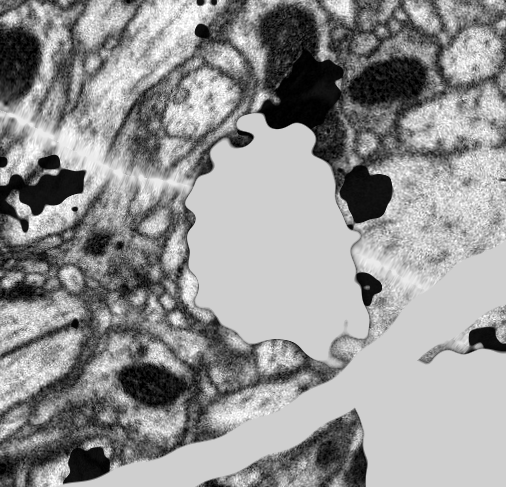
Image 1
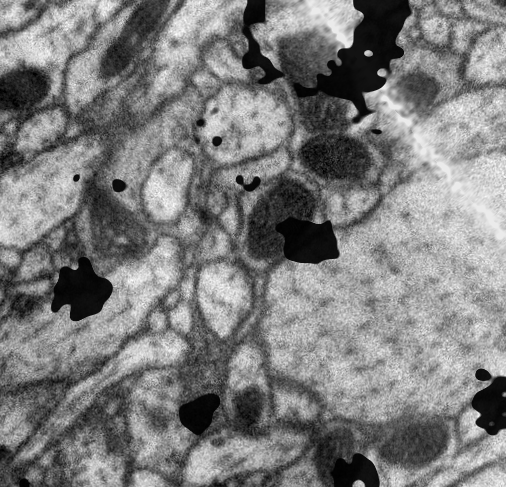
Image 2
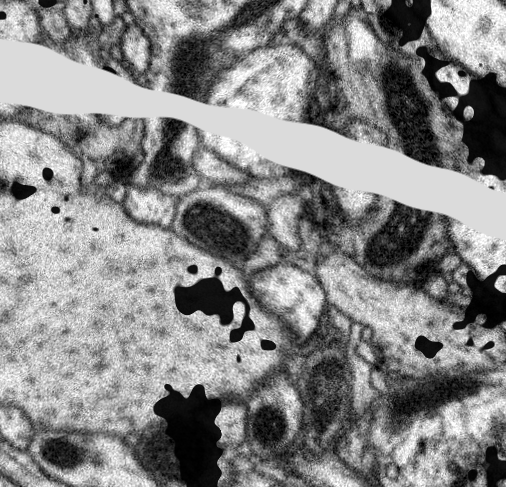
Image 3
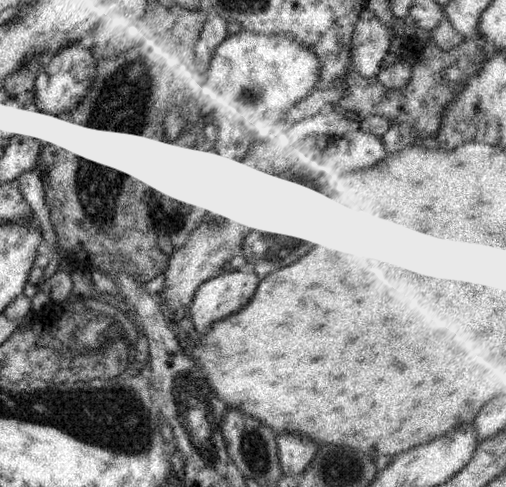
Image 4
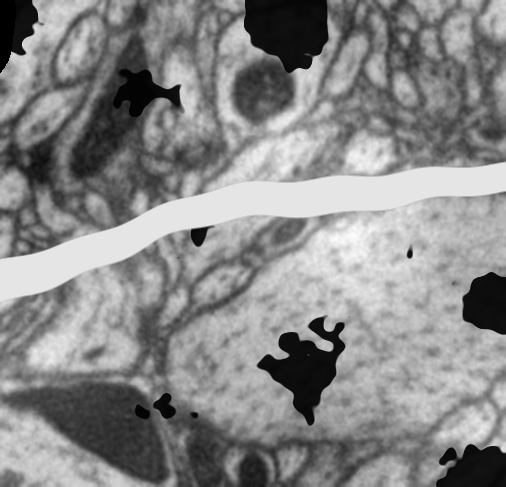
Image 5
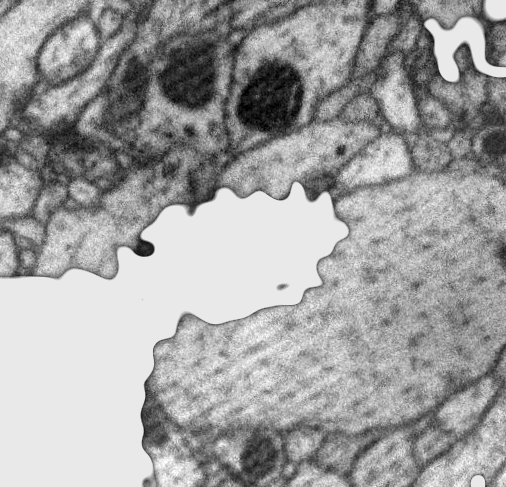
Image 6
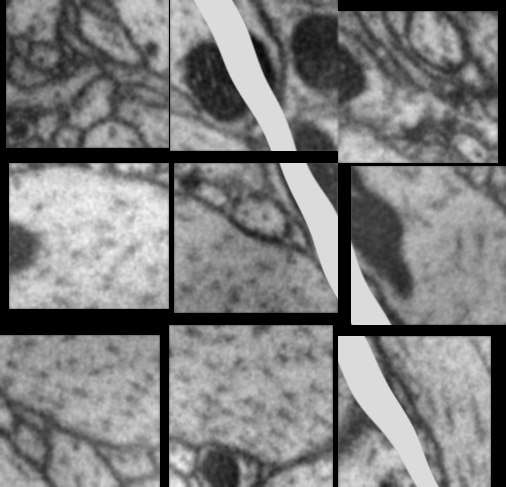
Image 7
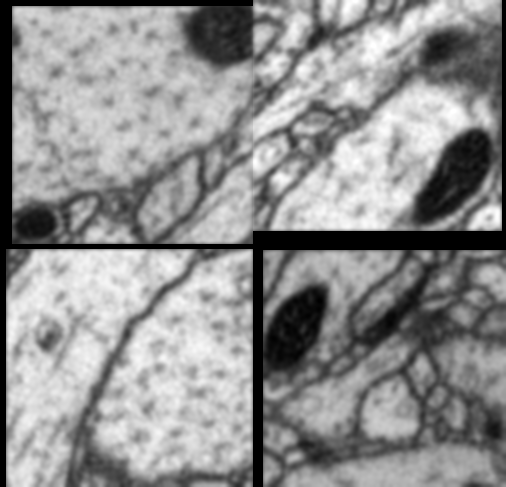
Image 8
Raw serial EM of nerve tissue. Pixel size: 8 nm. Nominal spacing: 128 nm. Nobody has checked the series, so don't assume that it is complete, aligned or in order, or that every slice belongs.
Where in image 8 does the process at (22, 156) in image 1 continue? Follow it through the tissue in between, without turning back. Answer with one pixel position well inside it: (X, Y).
(344, 5)

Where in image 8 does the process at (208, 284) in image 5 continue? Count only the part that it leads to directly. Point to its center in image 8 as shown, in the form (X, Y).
(494, 218)

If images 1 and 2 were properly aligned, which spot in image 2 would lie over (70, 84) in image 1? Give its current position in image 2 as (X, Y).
(86, 99)

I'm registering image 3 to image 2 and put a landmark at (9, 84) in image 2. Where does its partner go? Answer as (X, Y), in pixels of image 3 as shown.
(490, 56)

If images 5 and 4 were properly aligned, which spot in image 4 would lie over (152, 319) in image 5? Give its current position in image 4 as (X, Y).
(155, 318)

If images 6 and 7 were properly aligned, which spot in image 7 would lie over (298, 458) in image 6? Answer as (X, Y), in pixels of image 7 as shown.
(189, 464)

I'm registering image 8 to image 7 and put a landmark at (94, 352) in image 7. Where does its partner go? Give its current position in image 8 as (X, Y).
(140, 102)

